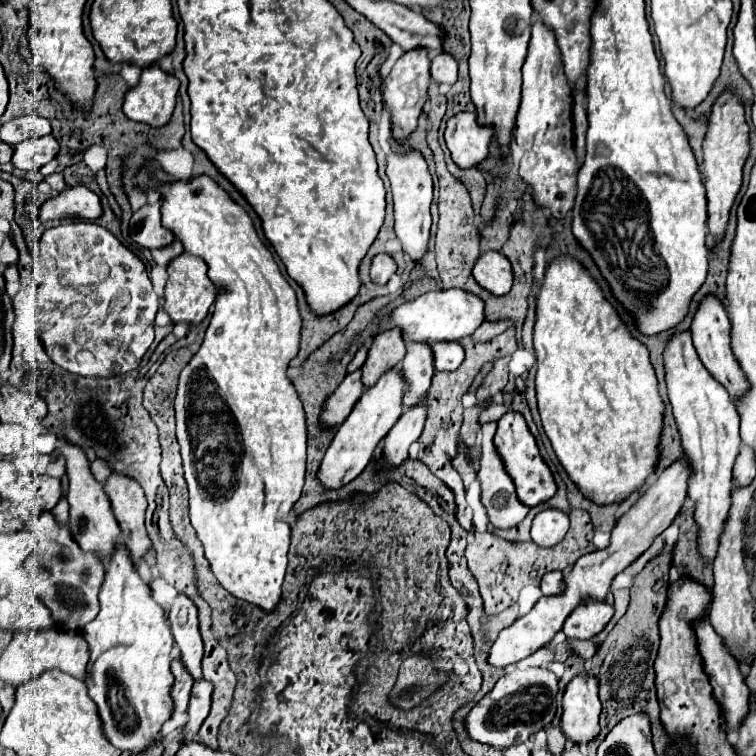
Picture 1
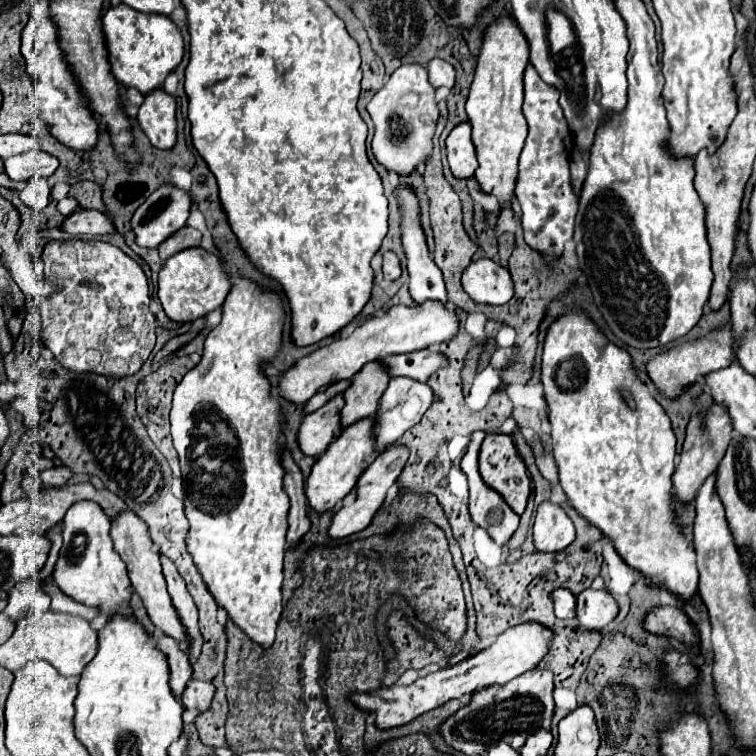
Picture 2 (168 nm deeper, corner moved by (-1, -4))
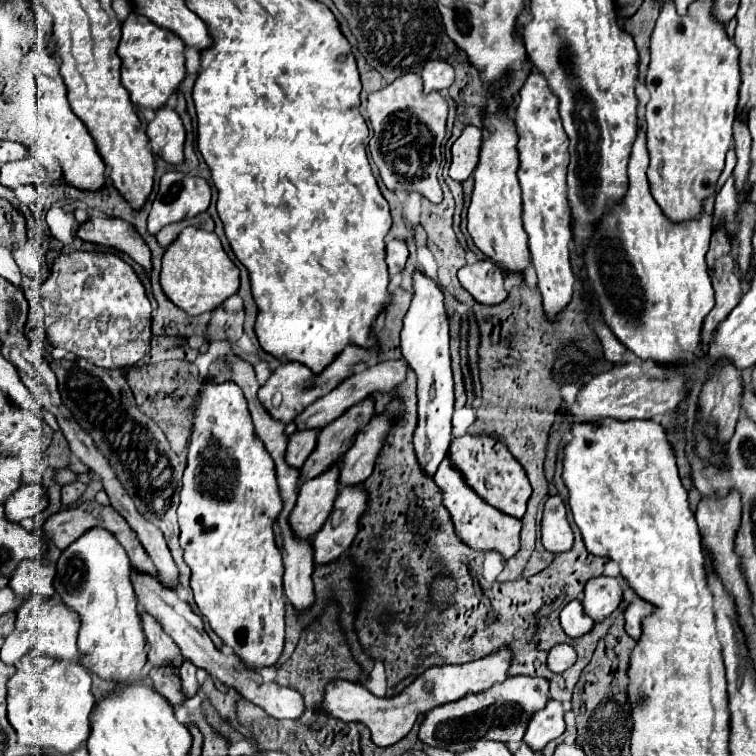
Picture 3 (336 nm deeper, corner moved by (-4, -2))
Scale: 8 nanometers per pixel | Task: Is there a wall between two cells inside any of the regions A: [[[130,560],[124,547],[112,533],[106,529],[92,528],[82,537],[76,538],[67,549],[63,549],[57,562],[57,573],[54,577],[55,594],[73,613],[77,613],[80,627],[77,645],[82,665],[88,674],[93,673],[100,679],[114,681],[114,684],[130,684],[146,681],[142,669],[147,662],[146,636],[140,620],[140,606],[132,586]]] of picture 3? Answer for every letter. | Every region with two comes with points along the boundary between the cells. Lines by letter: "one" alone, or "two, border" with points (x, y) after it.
A: one

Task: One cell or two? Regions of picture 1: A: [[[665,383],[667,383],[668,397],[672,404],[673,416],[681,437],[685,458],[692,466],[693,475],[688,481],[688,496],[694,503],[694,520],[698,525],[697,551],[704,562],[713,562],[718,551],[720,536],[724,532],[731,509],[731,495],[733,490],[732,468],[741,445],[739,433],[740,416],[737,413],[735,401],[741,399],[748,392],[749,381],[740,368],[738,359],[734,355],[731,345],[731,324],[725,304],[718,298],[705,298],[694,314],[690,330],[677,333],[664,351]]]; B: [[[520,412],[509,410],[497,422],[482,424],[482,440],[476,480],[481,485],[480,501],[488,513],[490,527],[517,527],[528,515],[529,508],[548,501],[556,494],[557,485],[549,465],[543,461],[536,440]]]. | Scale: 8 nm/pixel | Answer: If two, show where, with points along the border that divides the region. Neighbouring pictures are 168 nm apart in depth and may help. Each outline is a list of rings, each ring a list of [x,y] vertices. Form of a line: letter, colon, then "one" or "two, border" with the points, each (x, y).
A: two, border (690, 330), (692, 346), (701, 365), (724, 388), (734, 402)
B: two, border (497, 422), (492, 439), (496, 454), (512, 481), (516, 497), (529, 507)

